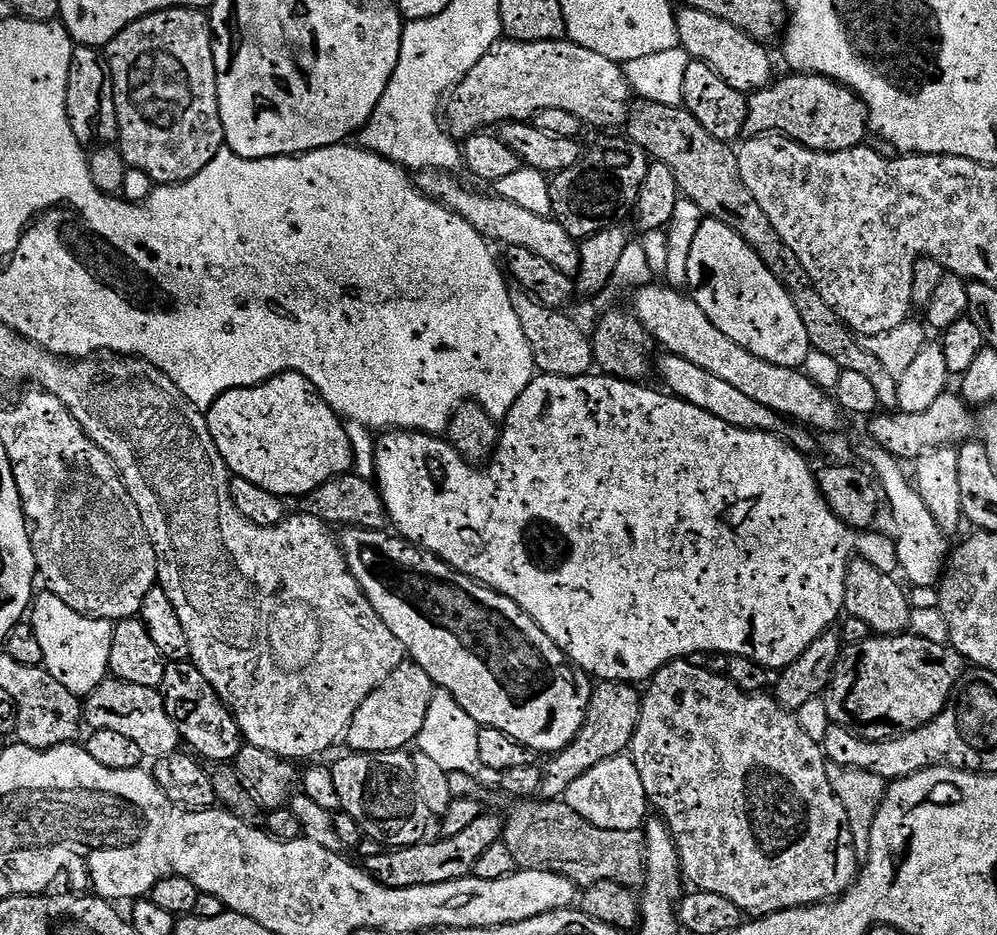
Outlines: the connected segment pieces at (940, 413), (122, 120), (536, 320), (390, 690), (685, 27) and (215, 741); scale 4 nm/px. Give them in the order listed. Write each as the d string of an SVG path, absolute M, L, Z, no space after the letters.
M947 390L931 403L928 410L921 413L897 411L895 414L873 415L869 419L873 420L869 422L866 432L873 443L896 456L899 461L912 462L916 457L931 452L934 448L956 446L961 442L971 441L973 439L972 412L973 409L964 403L963 396Z
M167 8L138 18L138 22L126 26L126 30L122 30L122 34L118 34L118 38L114 38L108 44L106 49L108 75L111 76L114 86L114 106L116 107L116 121L120 131L118 147L128 166L150 174L153 185L181 184L194 178L199 172L206 170L208 163L225 147L222 114L218 106L218 78L214 66L213 39L212 21L207 11L199 8Z
M524 290L512 292L514 314L522 325L522 334L530 342L530 354L534 354L537 373L558 378L578 378L593 371L592 342L587 331L583 332L563 311L547 308L536 301L535 295Z
M405 662L398 665L388 677L364 699L362 706L354 714L346 733L349 749L352 752L399 752L407 749L408 743L415 741L422 730L422 722L426 722L428 702L432 698L434 685L422 666Z
M681 7L676 12L676 25L680 35L680 48L692 60L700 60L708 64L734 90L751 94L760 88L773 83L772 60L761 41L747 36L738 26L730 26L730 22L722 22L722 18L714 18L714 14L706 14L702 10Z
M177 660L169 663L164 670L164 677L158 689L164 697L164 709L166 714L178 726L178 734L181 741L201 761L204 762L232 762L235 761L238 750L242 743L240 727L235 716L232 715L224 703L220 701L220 696L202 678L202 674L188 660Z

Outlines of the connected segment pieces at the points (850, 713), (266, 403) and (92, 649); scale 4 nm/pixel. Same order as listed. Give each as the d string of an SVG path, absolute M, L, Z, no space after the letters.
M873 634L862 642L847 645L841 651L840 660L832 671L822 697L831 723L835 727L846 728L864 740L890 740L901 732L912 732L923 724L929 724L948 705L950 694L965 668L964 657L948 644L926 642L926 638L911 634Z
M283 372L281 376L272 376L249 388L223 392L207 409L206 415L214 446L218 446L218 454L222 454L229 473L246 478L246 482L254 482L254 486L262 486L262 490L270 490L275 496L302 497L322 486L322 482L345 475L352 468L350 438L341 417L320 397L315 386L297 372Z
M42 590L35 595L30 606L29 623L42 647L43 667L58 679L66 690L75 696L86 698L109 675L110 645L113 641L113 623L78 614L62 602L57 595Z

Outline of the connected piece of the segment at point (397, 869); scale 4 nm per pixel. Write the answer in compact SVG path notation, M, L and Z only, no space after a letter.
M482 814L474 818L474 822L466 826L466 830L453 836L436 838L436 841L428 838L405 848L380 850L377 856L369 858L366 871L387 888L418 887L462 879L475 869L478 858L482 856L482 850L494 846L501 839L503 831L504 821L499 815L496 817Z

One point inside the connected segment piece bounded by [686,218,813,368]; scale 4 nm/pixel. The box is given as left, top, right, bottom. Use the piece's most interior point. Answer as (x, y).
(734, 288)

